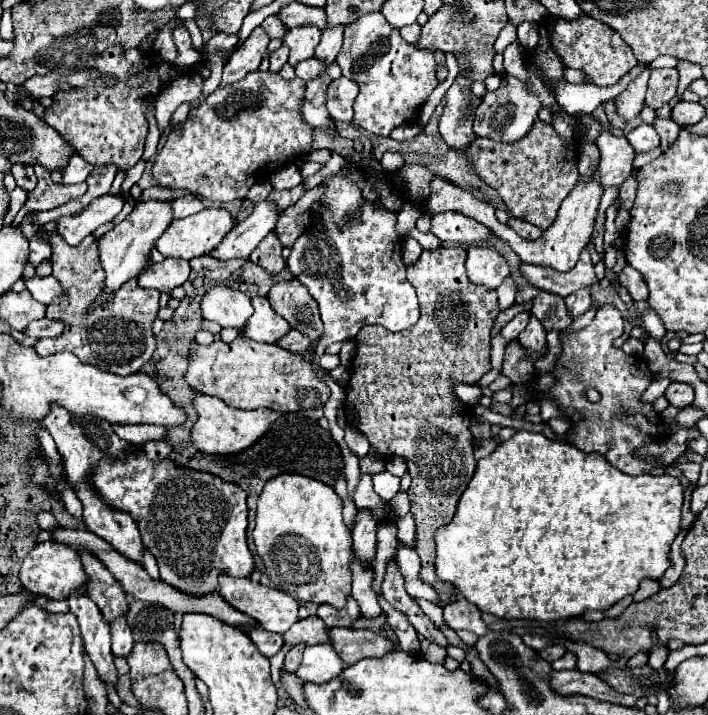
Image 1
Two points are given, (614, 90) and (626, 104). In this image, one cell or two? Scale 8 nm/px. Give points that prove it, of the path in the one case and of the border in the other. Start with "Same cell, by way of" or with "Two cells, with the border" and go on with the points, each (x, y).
Two cells, with the border (615, 98), (621, 95), (643, 71), (649, 69)

